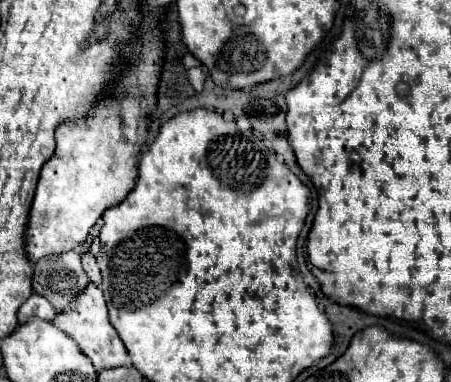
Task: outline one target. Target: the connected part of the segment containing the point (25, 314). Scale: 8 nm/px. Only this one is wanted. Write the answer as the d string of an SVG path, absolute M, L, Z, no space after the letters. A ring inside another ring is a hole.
M32 294L18 310L18 320L20 324L26 324L28 318L42 318L42 320L54 320L56 318L56 310L46 302L46 298L38 296L38 294Z

